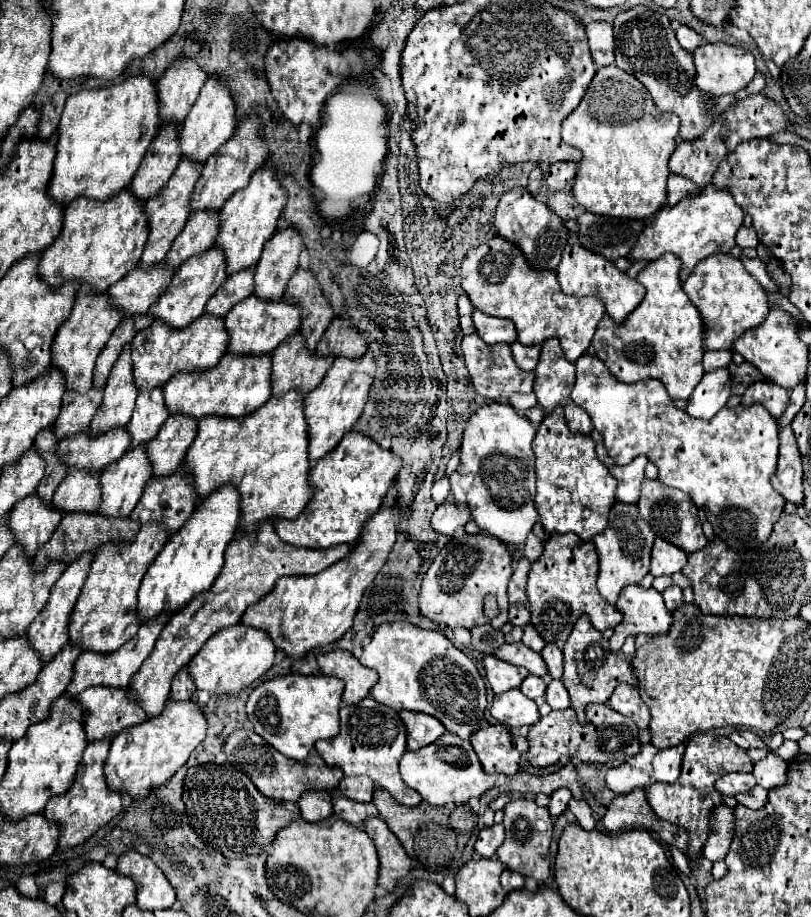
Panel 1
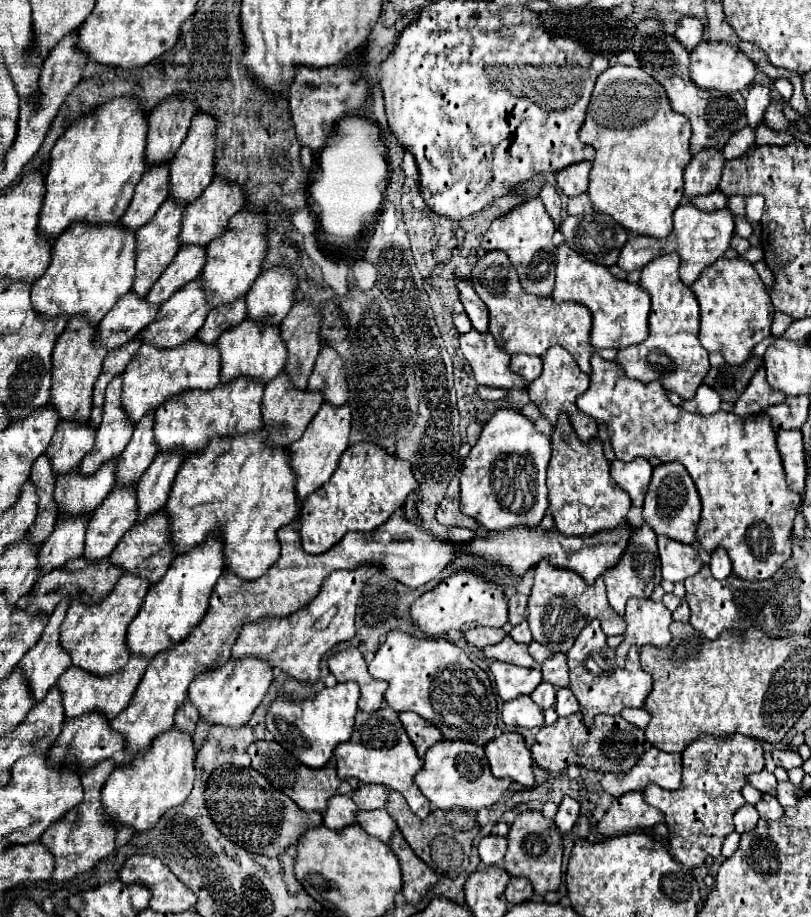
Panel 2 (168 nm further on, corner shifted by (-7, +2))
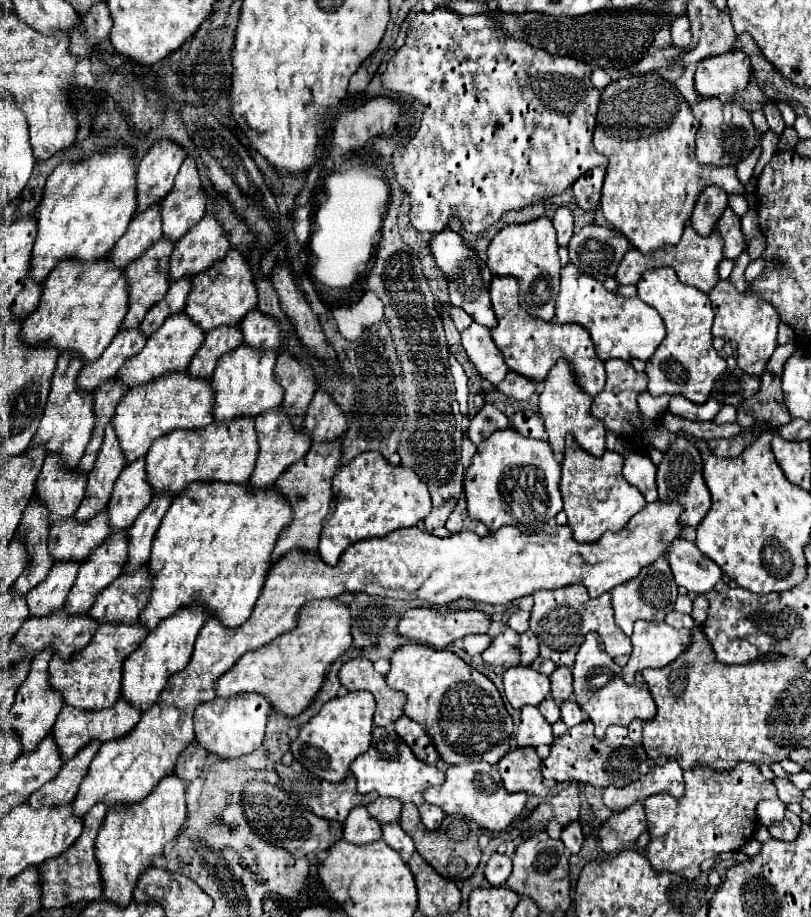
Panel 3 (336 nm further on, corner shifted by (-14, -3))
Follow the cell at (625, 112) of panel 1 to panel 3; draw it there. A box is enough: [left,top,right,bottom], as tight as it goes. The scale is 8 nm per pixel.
[593,75,745,253]

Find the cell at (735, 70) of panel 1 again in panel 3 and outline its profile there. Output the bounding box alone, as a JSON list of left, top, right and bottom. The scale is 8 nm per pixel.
[695,51,751,97]

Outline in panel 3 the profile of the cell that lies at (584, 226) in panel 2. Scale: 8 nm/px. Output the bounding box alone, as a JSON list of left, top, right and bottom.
[567,225,629,281]

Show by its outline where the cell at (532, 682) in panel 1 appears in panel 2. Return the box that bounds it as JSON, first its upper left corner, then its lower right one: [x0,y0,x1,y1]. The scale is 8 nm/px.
[530,682,556,708]

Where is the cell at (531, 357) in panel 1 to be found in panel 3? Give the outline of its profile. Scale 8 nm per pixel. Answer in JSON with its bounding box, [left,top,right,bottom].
[497,373,535,401]

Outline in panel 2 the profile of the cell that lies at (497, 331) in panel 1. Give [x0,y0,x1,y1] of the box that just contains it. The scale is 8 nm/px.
[458,280,488,332]

